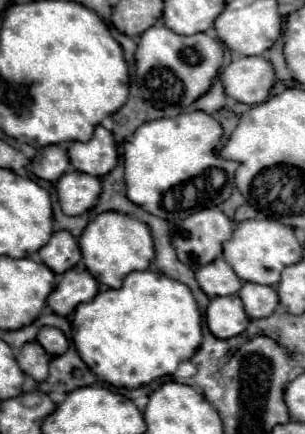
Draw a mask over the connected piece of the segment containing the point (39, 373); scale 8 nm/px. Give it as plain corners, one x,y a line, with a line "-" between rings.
36,341
26,343
18,355
16,361
20,365
20,369
32,377
34,381
44,381
46,373
48,373
48,363
50,363
50,355
42,349
42,345
38,345

